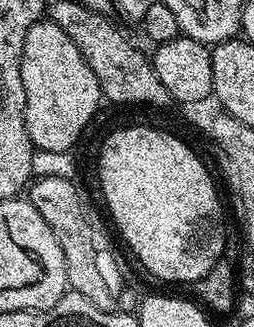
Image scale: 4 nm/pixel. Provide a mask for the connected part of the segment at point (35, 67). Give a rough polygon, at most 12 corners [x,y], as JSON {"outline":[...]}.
{"outline":[[51,22],[20,65],[33,149],[72,152],[102,104],[94,70]]}

